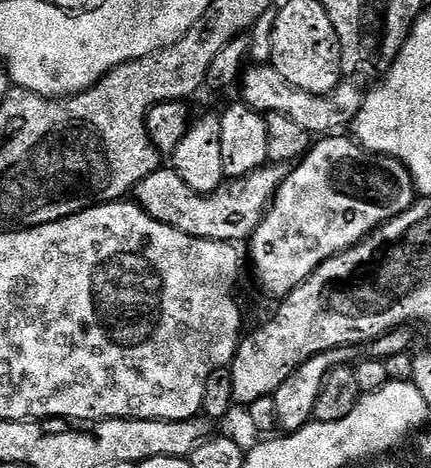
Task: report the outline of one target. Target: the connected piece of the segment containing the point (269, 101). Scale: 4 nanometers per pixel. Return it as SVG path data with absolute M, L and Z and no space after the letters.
M252 65L243 72L238 92L247 107L261 113L290 117L290 121L302 125L302 129L306 129L309 135L327 137L351 128L354 117L358 117L358 109L362 109L366 94L365 88L359 86L363 87L356 81L342 81L329 95L315 95L290 85L290 81L286 81L286 77L282 77L282 73L270 65Z

